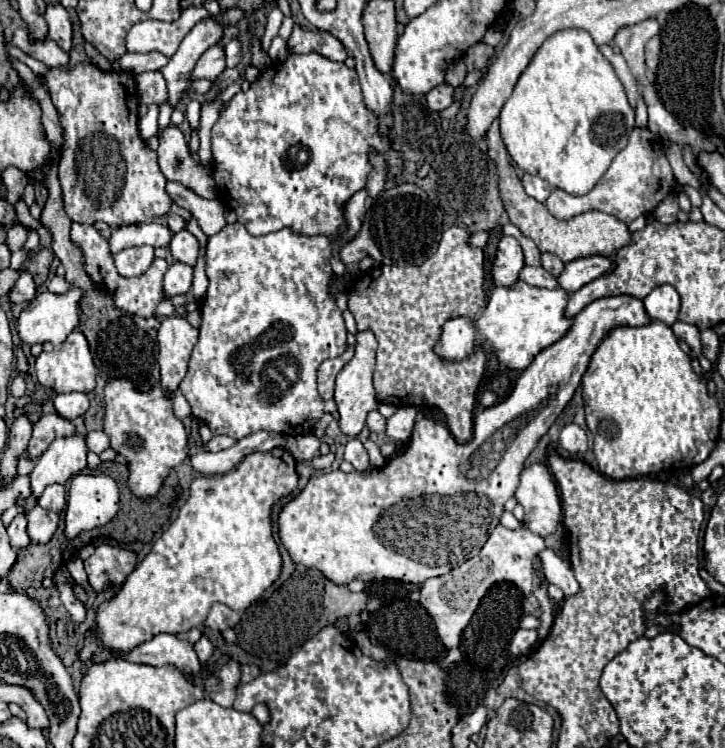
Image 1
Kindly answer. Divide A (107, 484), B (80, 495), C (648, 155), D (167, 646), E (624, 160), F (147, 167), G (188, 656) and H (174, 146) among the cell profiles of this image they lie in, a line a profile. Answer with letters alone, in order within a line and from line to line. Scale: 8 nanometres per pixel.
A B
C E
D G
F
H

